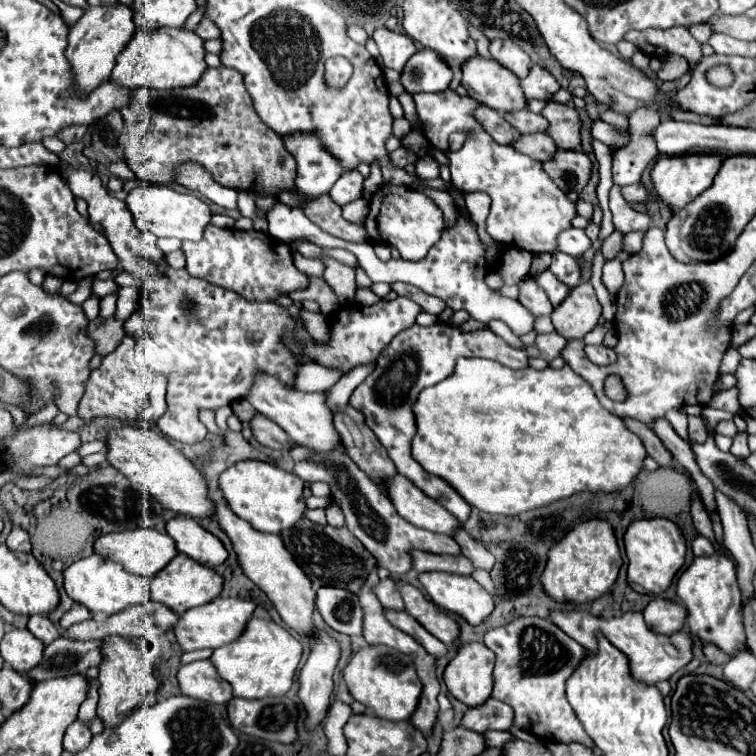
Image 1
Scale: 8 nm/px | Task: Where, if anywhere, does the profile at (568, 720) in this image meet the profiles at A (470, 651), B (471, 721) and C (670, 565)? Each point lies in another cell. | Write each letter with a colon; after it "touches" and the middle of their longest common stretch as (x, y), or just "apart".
A: touches (492, 666)
B: touches (506, 704)
C: apart

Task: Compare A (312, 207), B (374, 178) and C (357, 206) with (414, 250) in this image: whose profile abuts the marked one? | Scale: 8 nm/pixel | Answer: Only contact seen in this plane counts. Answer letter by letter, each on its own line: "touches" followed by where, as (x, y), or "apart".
A: touches (364, 231)
B: touches (378, 188)
C: touches (367, 213)

